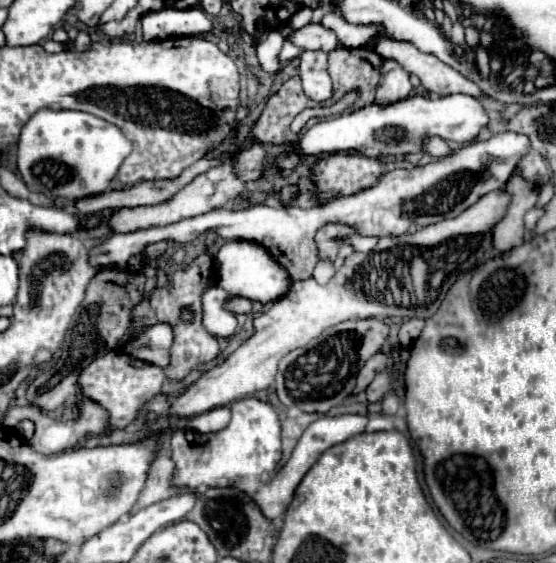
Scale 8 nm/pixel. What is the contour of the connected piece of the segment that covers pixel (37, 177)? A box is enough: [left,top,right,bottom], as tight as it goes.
[18,111,132,199]

